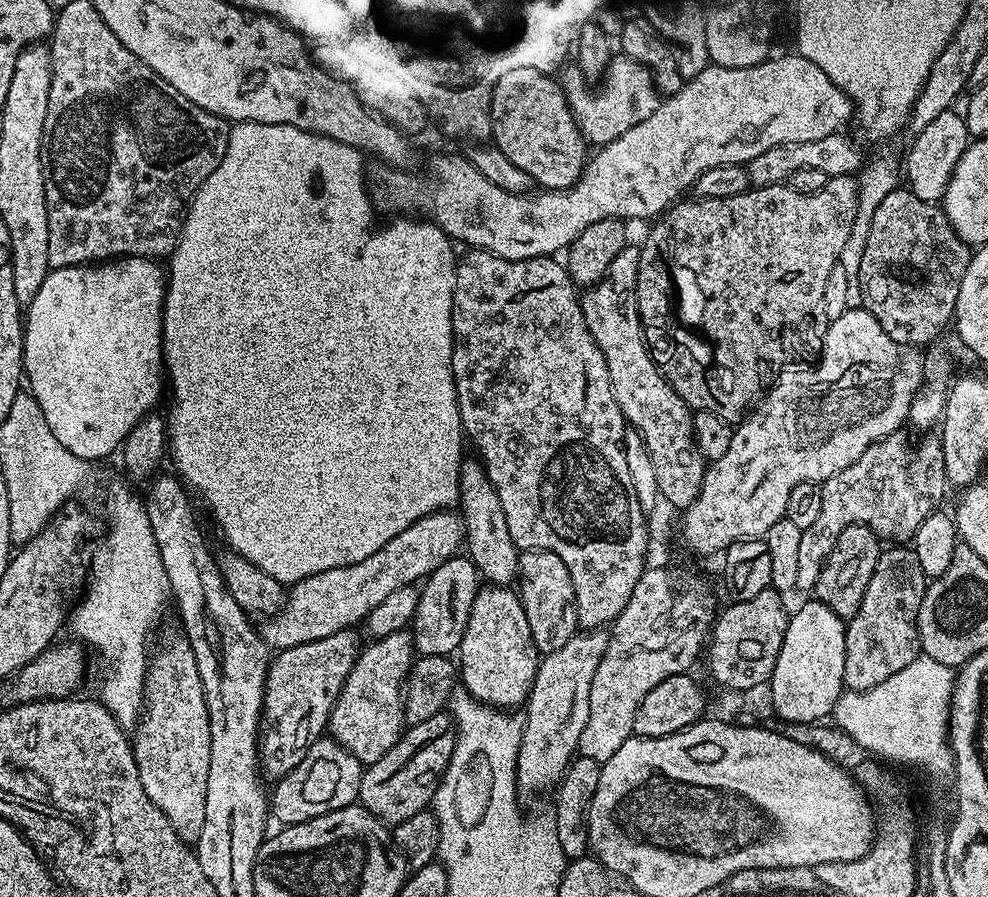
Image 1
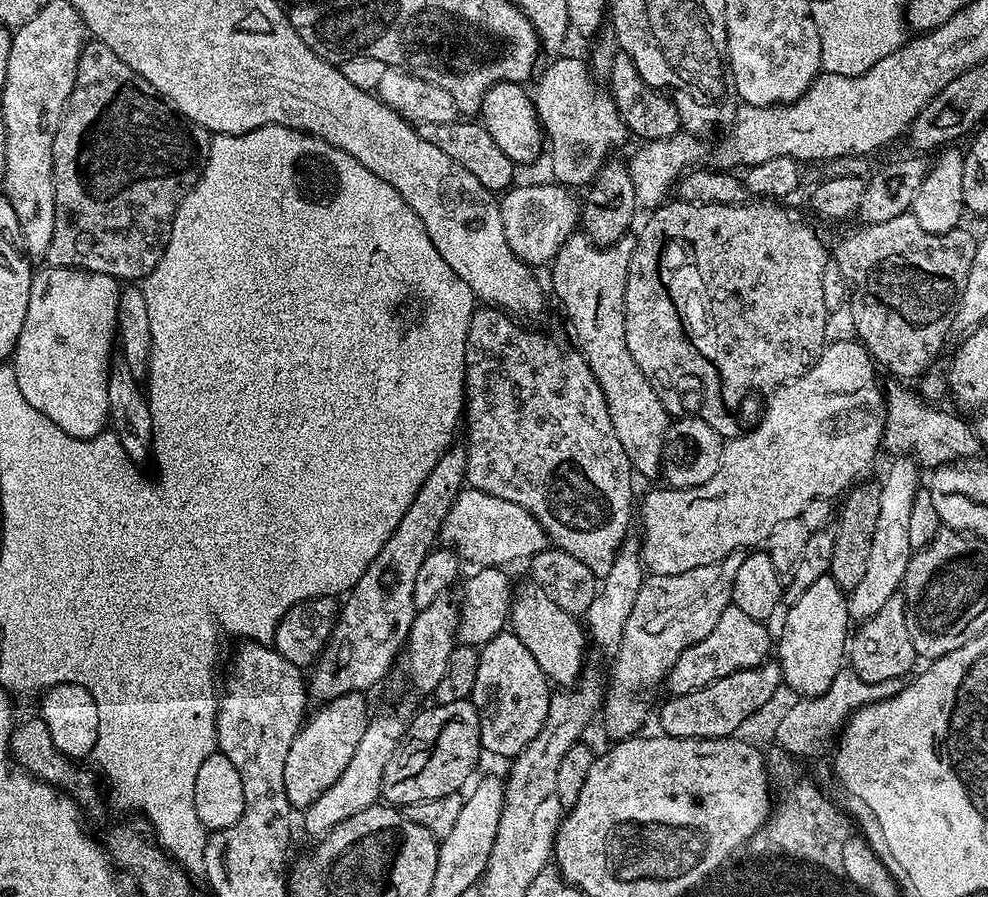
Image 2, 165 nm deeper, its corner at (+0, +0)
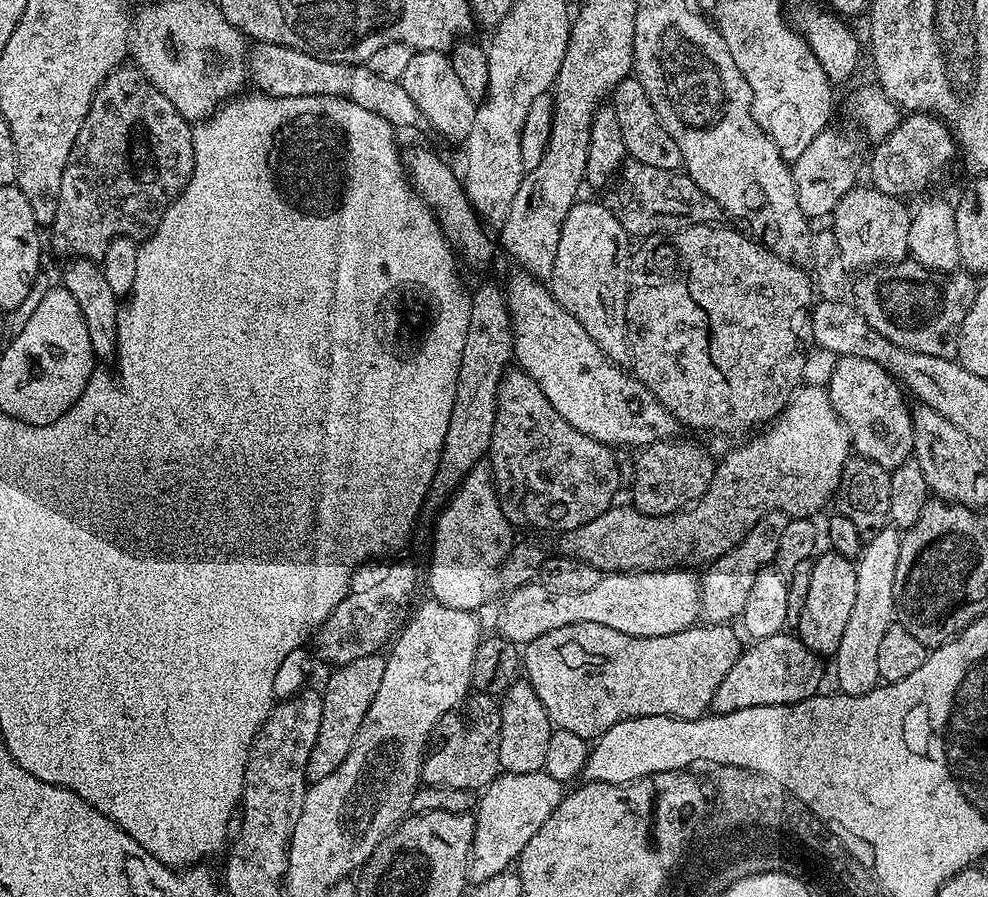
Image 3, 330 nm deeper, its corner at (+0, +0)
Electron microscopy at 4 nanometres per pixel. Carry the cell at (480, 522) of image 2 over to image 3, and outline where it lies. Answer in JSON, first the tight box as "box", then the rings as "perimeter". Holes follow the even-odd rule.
{"box":[558,384,850,574],"perimeter":[[[804,384],[796,389],[792,394],[791,400],[780,411],[780,415],[775,420],[771,421],[763,429],[761,436],[756,436],[753,440],[748,440],[745,444],[737,446],[733,452],[725,454],[721,460],[716,464],[716,473],[712,476],[710,486],[706,490],[706,494],[701,500],[696,501],[695,504],[678,512],[673,512],[671,516],[647,516],[642,514],[638,509],[625,506],[613,506],[606,509],[602,514],[598,514],[598,518],[594,518],[590,522],[586,522],[582,526],[578,526],[569,532],[559,533],[558,540],[560,540],[560,548],[558,548],[559,555],[572,556],[575,560],[586,562],[590,566],[594,566],[601,574],[610,572],[651,572],[653,570],[663,570],[666,568],[679,568],[681,566],[688,566],[691,560],[704,560],[703,562],[711,562],[718,559],[722,554],[726,554],[732,548],[735,548],[738,542],[742,542],[742,538],[754,526],[754,522],[758,522],[758,518],[762,518],[768,512],[783,512],[789,518],[812,518],[815,517],[815,512],[823,506],[824,503],[831,501],[836,495],[836,487],[840,481],[842,474],[842,466],[848,461],[850,455],[850,441],[848,439],[848,431],[843,422],[838,418],[838,414],[834,410],[834,406],[828,397],[827,387],[818,384]]]}

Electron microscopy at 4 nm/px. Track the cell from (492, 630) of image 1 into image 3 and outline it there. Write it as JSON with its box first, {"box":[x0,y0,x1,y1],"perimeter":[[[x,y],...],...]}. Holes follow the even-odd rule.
{"box":[498,679,553,774],"perimeter":[[[517,679],[515,684],[499,697],[500,737],[498,738],[498,762],[504,772],[530,774],[543,769],[546,762],[546,745],[550,743],[553,730],[551,718],[546,714],[546,706],[534,694],[532,685],[527,679]]]}

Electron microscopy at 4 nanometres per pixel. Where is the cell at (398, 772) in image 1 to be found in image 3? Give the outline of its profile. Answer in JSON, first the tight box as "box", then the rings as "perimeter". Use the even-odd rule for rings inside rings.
{"box":[420,691,501,790],"perimeter":[[[473,691],[467,697],[468,717],[463,720],[459,711],[447,712],[428,735],[428,746],[424,750],[424,760],[420,764],[420,779],[434,788],[471,788],[483,790],[501,775],[498,762],[498,738],[500,737],[500,705],[489,693]]]}

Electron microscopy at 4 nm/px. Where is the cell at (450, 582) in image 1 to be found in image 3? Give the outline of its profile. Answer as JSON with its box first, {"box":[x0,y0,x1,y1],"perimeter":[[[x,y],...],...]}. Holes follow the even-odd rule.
{"box":[496,567,700,646],"perimeter":[[[679,567],[651,572],[610,572],[601,575],[598,586],[577,592],[558,592],[539,582],[523,584],[507,593],[508,597],[496,616],[499,639],[523,646],[534,642],[534,638],[542,638],[542,634],[550,634],[550,630],[558,630],[558,626],[574,626],[574,622],[598,622],[598,626],[610,626],[610,630],[622,630],[622,634],[634,634],[642,638],[681,632],[693,627],[700,613],[700,581],[697,573],[688,571],[692,570]]]}

